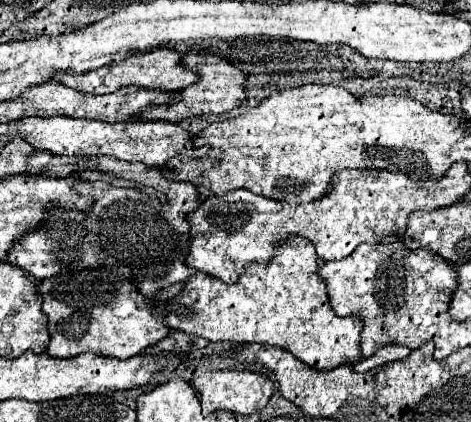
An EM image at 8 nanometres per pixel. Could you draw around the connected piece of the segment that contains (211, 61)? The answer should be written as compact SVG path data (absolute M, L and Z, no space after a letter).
M190 53L184 57L184 65L188 69L192 69L194 73L200 75L200 81L186 87L184 91L178 93L180 101L170 103L170 105L156 105L156 107L148 107L144 109L144 113L140 113L142 119L164 119L164 121L184 121L188 117L196 117L196 115L204 115L204 113L226 113L236 109L244 99L246 99L246 73L240 71L238 67L230 65L228 61L224 61L220 55L198 55L198 53Z

